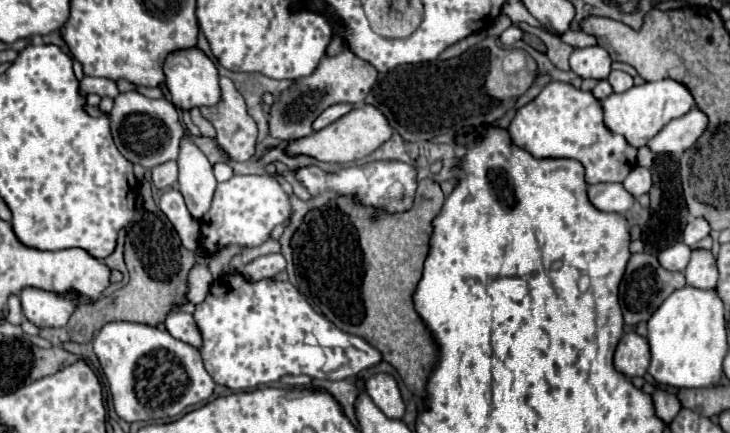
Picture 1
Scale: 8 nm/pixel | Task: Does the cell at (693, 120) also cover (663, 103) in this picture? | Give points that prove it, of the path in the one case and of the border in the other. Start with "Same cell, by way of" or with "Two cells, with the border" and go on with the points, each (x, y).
Two cells, with the border (647, 145), (650, 139), (658, 135), (672, 119), (686, 115), (688, 111), (697, 106)

